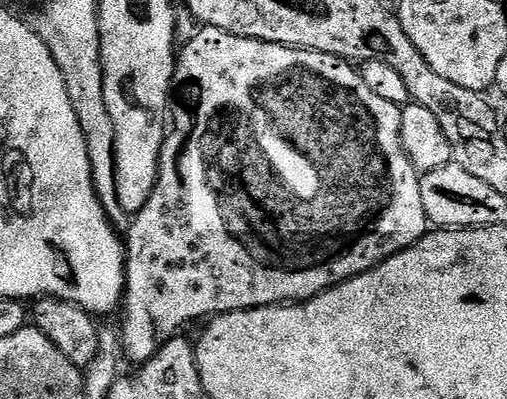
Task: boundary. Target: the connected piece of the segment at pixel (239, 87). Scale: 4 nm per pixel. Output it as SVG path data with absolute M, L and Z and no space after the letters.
M210 27L200 28L177 53L169 105L171 122L163 135L163 156L159 158L159 178L155 190L153 195L149 195L149 203L134 214L131 230L125 233L127 284L121 297L122 356L126 360L128 357L132 366L144 365L153 359L163 342L171 340L182 330L179 329L182 325L198 317L207 319L221 313L240 313L246 309L308 301L334 285L377 267L385 259L420 241L429 232L429 222L421 203L420 174L401 143L402 114L400 106L377 99L377 95L373 95L365 84L362 72L352 62L337 55L295 49L292 45L274 45Z

